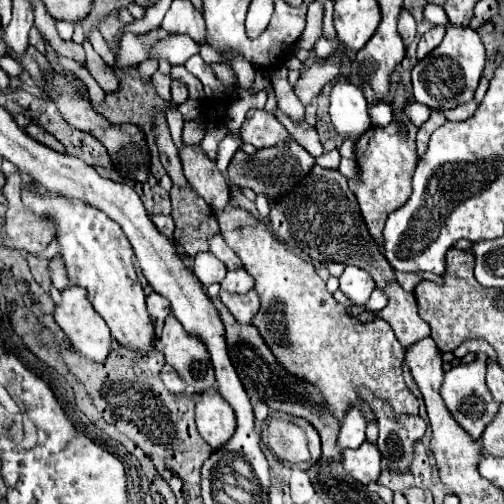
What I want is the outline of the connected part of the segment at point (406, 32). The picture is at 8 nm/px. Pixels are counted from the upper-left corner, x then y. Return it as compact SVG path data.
M406 8L400 10L400 18L398 18L398 34L402 36L402 40L404 40L406 46L412 42L414 34L416 34L416 20L414 20L414 16L412 16Z

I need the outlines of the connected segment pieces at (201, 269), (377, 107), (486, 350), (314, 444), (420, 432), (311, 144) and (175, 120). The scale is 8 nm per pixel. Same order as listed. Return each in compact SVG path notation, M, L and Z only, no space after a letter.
M198 252L194 256L192 270L204 288L208 288L214 282L222 282L222 278L226 276L224 264L220 260L216 260L216 256L212 256L210 252Z
M362 84L360 88L364 90L364 94L366 94L366 98L368 98L368 108L370 108L372 124L374 124L374 126L384 126L384 124L388 124L390 118L392 118L390 106L388 106L386 102L378 102L378 100L374 98L374 90L372 90L370 84Z
M466 340L462 346L458 346L456 350L454 350L454 356L456 358L462 358L462 356L466 356L466 354L486 354L486 356L490 356L490 358L494 358L494 350L490 348L490 344L488 342L484 342L484 340Z
M294 418L294 422L306 432L306 436L308 436L308 450L310 450L310 460L302 466L302 470L308 470L310 466L314 466L318 460L320 460L320 436L318 436L318 432L312 428L312 424L308 424L306 420L302 420L302 418Z
M372 400L378 416L378 450L382 454L384 468L396 470L400 474L410 470L414 460L414 444L422 440L426 432L426 422L420 416L392 416L388 412L388 404L380 404L380 400Z
M276 110L274 116L284 124L284 128L290 132L290 136L296 138L296 142L306 148L314 158L320 158L320 156L324 154L324 148L322 148L322 144L320 144L319 136L315 128L308 126L306 122L294 124L294 122L292 122L288 116L284 116L280 110Z
M170 110L168 112L168 126L170 126L170 134L172 134L172 140L174 140L174 144L178 146L178 150L182 150L182 124L184 124L184 118L182 118L182 114L178 112L178 110Z

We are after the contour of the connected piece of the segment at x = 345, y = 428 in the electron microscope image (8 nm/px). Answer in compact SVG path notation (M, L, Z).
M352 408L342 420L340 434L338 434L338 440L336 440L336 448L340 452L344 452L348 448L360 448L366 442L364 432L366 432L364 416L360 416L358 408Z

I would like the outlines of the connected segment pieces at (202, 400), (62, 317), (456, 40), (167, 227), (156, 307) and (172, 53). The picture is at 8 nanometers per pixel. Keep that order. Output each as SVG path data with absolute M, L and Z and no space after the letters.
M202 394L196 402L196 426L212 448L220 448L236 430L234 410L222 396Z
M82 286L64 288L62 290L62 302L54 308L52 316L54 316L56 324L64 330L66 338L72 342L76 352L80 352L82 356L86 356L94 362L102 362L108 356L112 334L108 332L106 322L98 316L98 312L92 308L92 304L88 304L88 298L86 298L86 292Z
M428 4L424 8L424 18L430 22L446 24L446 36L436 48L436 52L430 52L424 60L420 60L412 70L412 94L414 100L428 106L430 110L452 110L464 102L470 102L474 98L474 90L478 86L478 80L484 70L484 46L476 30L472 28L456 28L448 24L444 10L438 4Z
M152 214L152 222L154 226L172 242L174 240L174 222L170 216L160 216L160 214Z
M152 292L152 294L146 298L146 304L148 304L150 318L152 318L154 322L164 322L166 316L170 314L170 304L168 304L168 300L164 300L162 296L158 296L156 292Z
M168 36L164 40L158 40L154 46L148 50L148 58L154 60L168 60L172 66L184 64L190 56L198 54L200 46L190 40L190 36Z

